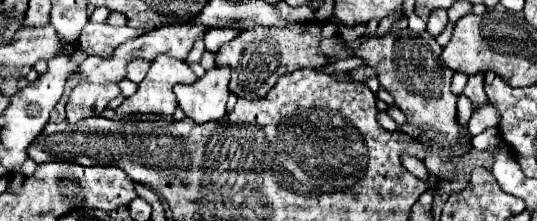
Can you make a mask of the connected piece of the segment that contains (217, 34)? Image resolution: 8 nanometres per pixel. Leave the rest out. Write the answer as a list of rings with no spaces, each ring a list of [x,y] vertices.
[[[212,28],[204,34],[204,44],[208,52],[218,52],[222,44],[230,42],[232,38],[236,38],[240,32],[236,32],[236,28]]]

